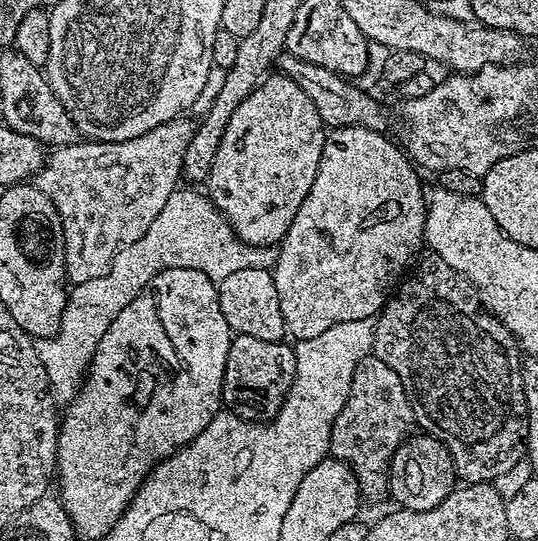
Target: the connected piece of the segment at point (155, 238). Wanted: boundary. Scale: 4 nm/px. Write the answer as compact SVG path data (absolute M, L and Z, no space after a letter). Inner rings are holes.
M178 188L166 200L162 212L154 216L150 228L134 244L122 248L114 256L112 266L98 280L86 280L75 283L68 295L68 303L60 321L60 331L50 338L41 338L36 342L38 360L48 373L48 381L55 397L67 404L72 401L80 389L98 348L98 340L106 336L106 328L114 324L114 316L126 308L142 293L146 284L166 268L194 268L206 272L215 283L226 280L230 272L242 268L262 268L264 254L270 246L251 246L241 242L230 228L230 224L218 212L216 205L208 199L207 193L200 194L196 188ZM188 189L188 190L184 190Z

